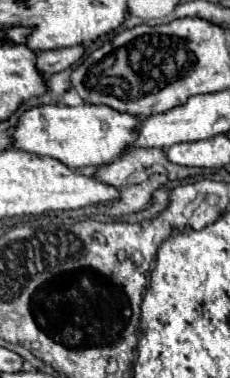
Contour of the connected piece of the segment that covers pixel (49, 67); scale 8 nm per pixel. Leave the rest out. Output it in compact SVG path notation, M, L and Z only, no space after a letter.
M65 47L65 49L53 49L53 51L39 51L35 67L43 77L49 77L53 73L59 73L73 63L77 63L83 57L83 47Z

